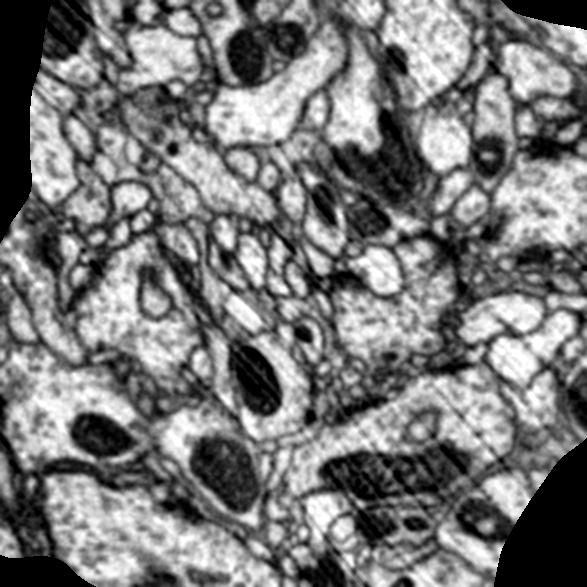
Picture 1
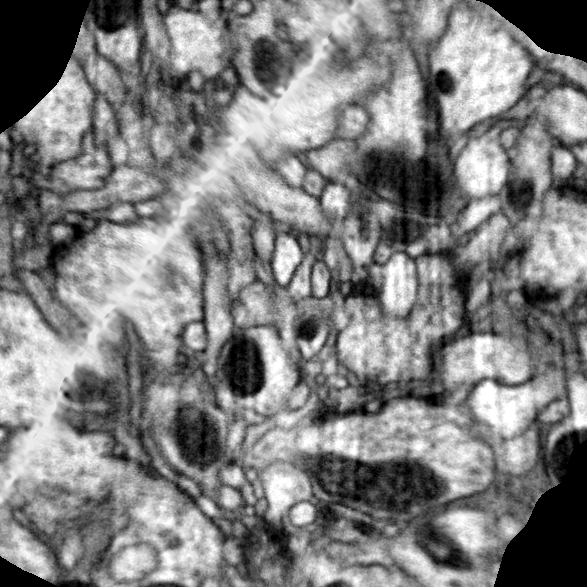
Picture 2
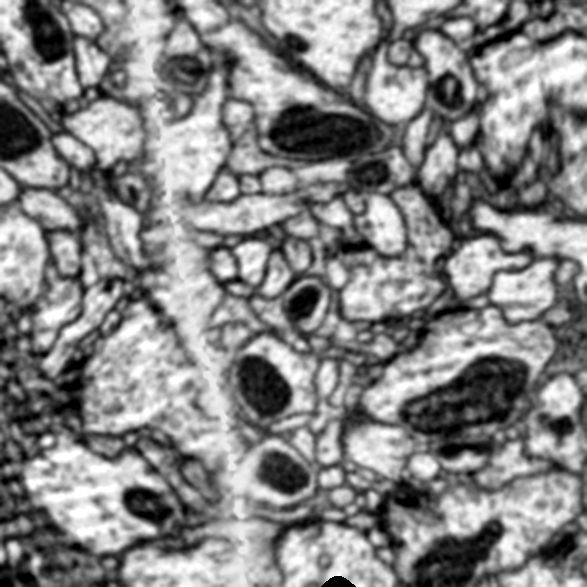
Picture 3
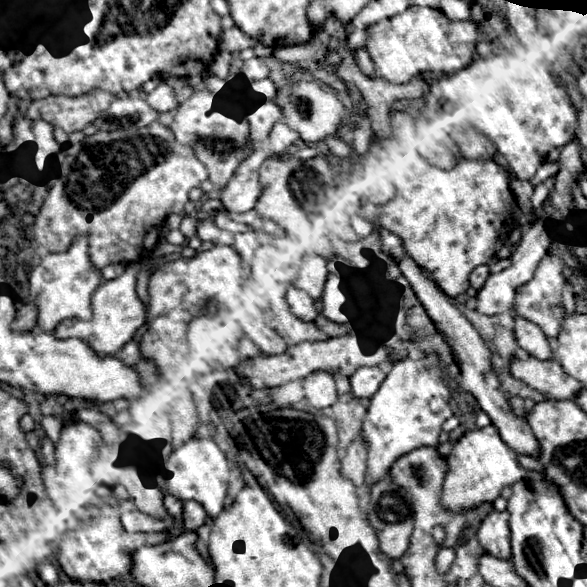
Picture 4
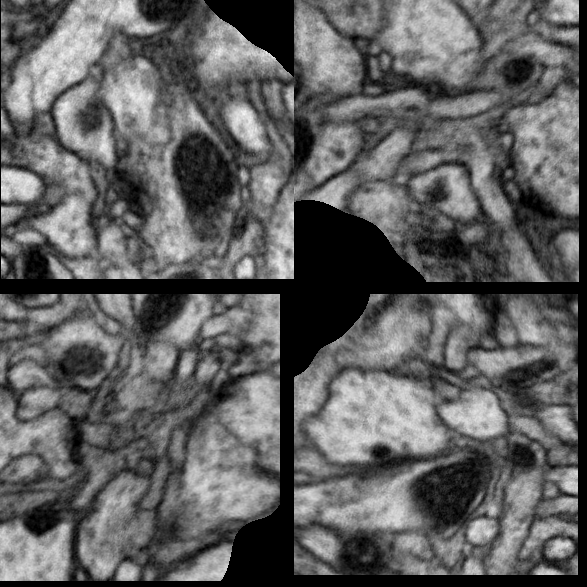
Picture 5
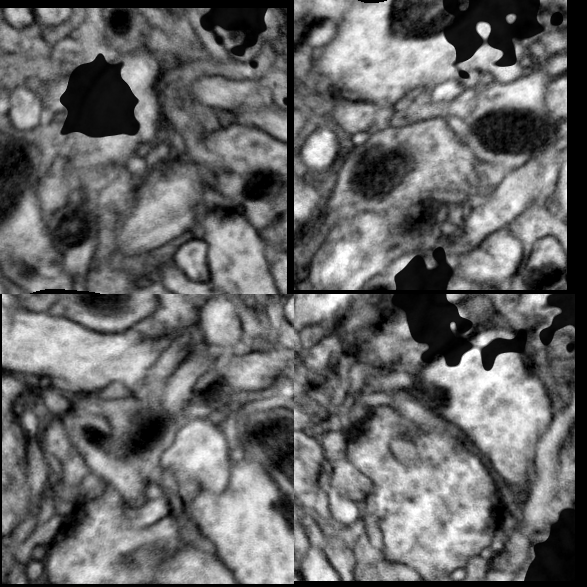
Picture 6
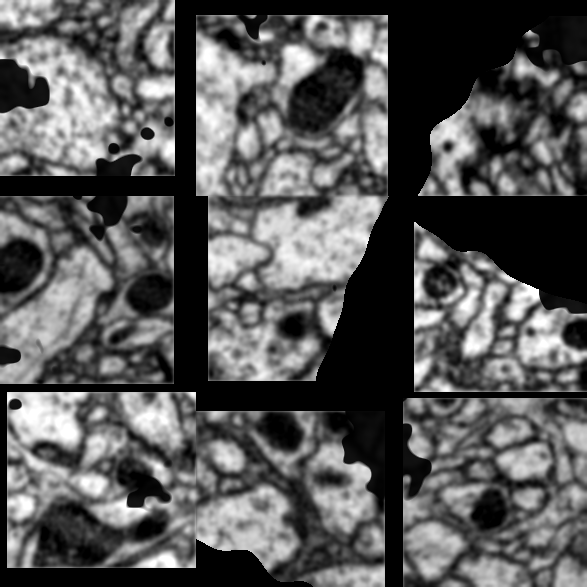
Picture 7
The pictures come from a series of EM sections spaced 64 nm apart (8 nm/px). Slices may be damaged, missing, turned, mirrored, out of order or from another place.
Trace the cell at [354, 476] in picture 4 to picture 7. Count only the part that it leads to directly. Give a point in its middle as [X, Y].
[92, 483]

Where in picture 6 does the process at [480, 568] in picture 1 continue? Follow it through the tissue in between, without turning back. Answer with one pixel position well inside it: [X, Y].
[319, 153]

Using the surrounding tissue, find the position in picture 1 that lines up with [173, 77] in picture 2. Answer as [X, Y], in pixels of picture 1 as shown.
[149, 93]

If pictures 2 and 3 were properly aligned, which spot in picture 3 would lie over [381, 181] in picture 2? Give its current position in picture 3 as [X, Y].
[309, 147]

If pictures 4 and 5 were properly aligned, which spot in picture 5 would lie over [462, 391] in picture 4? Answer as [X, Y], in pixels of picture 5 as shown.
[408, 85]

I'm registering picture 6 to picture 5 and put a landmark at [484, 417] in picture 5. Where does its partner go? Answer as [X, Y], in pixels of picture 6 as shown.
[195, 449]

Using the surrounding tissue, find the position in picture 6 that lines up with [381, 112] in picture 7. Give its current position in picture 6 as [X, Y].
[521, 193]

